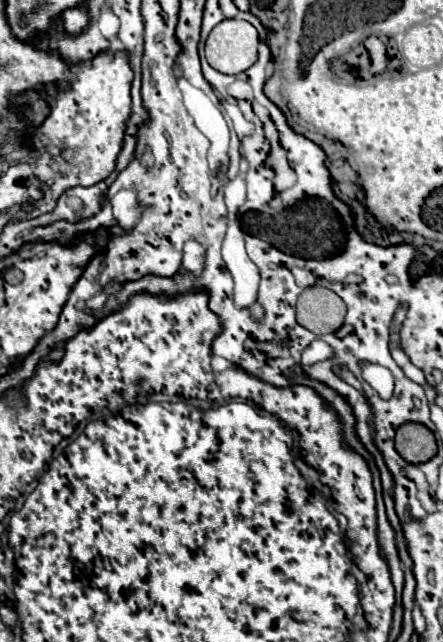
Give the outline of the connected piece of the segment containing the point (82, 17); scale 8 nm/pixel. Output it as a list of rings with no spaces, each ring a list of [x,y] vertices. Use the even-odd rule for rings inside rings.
[[[75,7],[75,9],[67,9],[63,15],[61,15],[61,21],[63,21],[63,29],[69,31],[69,33],[79,33],[87,27],[87,13],[83,7]]]

